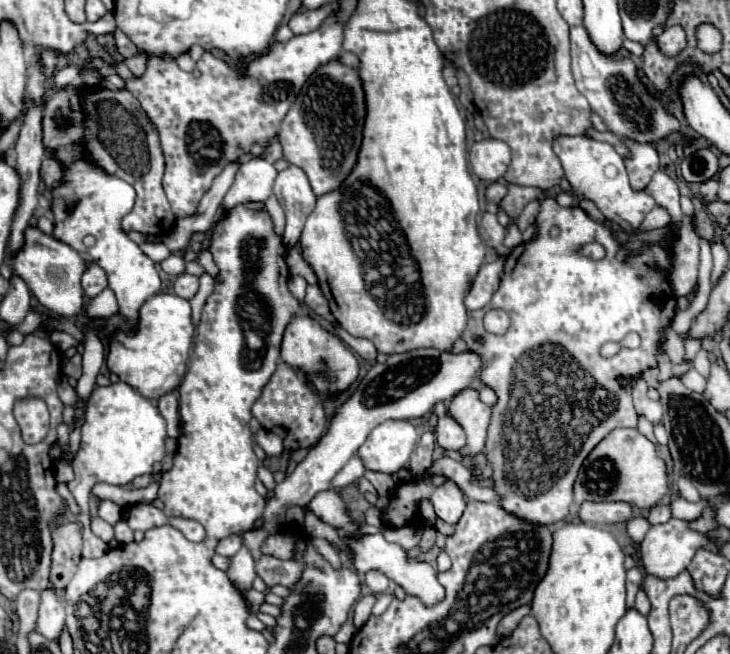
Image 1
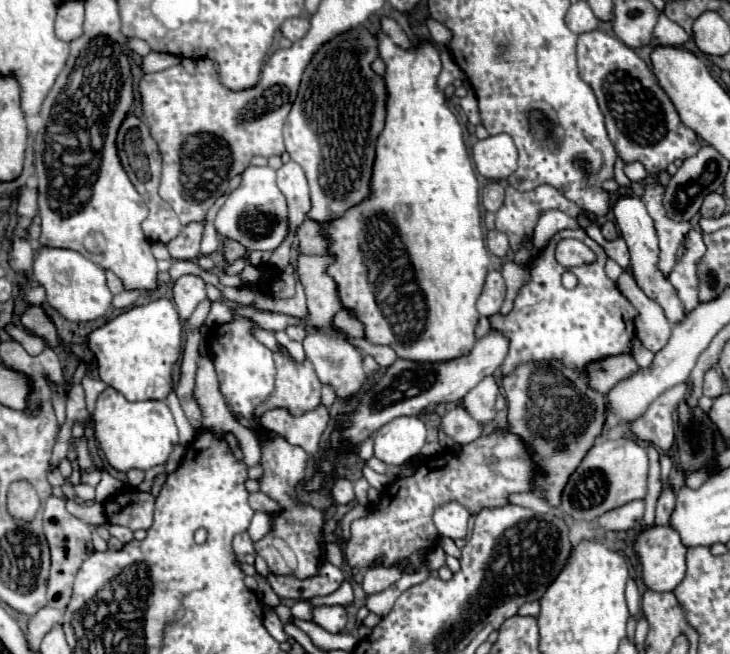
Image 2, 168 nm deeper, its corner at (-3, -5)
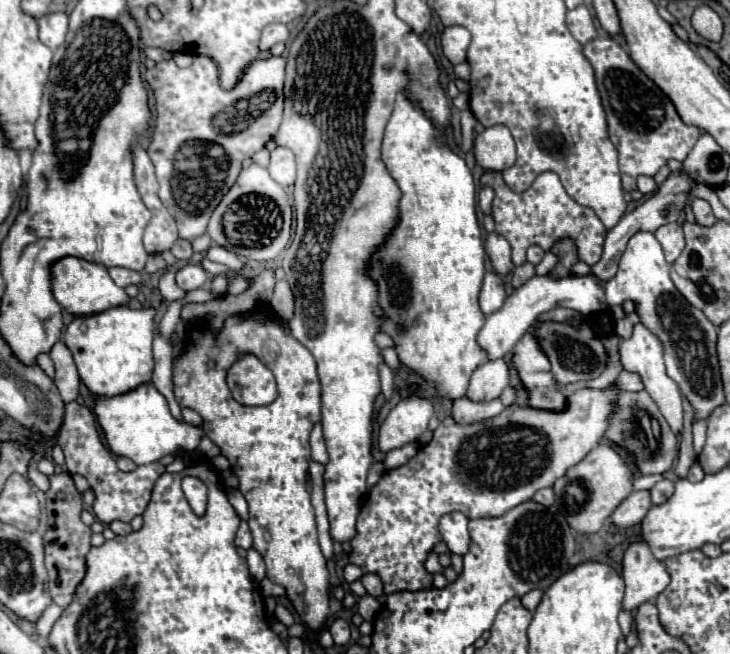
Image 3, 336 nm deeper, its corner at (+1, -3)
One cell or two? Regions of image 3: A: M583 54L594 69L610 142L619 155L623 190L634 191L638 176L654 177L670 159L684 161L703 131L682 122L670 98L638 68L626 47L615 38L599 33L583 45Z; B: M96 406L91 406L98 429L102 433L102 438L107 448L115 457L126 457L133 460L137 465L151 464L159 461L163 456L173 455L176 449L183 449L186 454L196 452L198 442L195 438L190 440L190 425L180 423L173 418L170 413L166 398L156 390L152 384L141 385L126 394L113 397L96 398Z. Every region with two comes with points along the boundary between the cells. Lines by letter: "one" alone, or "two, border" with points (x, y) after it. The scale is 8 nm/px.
A: one
B: one

